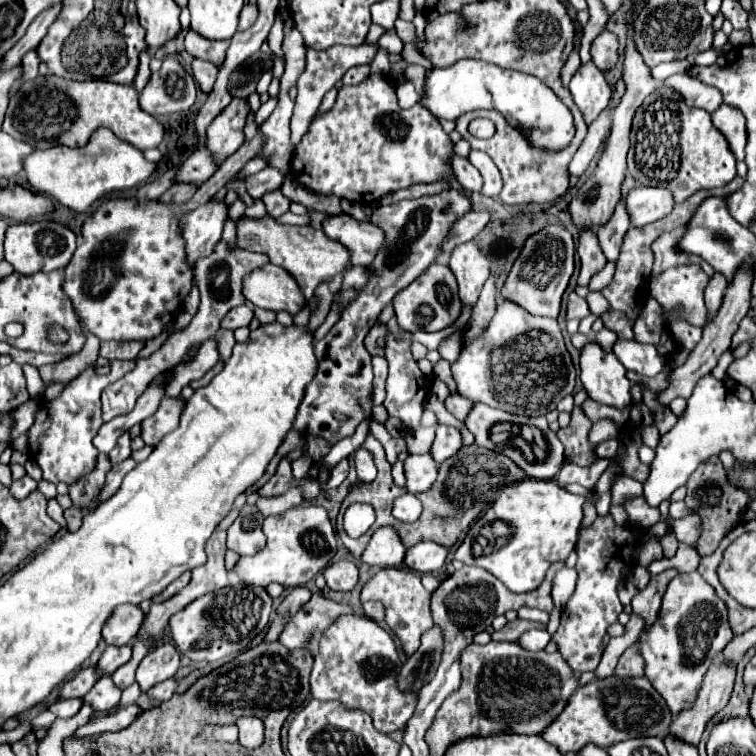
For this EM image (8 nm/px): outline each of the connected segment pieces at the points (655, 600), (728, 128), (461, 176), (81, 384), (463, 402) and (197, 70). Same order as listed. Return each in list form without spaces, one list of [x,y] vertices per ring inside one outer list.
[[[668,569],[660,575],[652,575],[650,577],[650,583],[636,593],[636,597],[632,599],[632,609],[634,613],[642,615],[646,619],[646,623],[650,625],[656,615],[658,615],[658,609],[660,609],[660,603],[662,603],[662,595],[670,583],[670,579],[678,573],[678,569]]]
[[[722,105],[718,111],[712,113],[712,123],[722,135],[726,135],[726,141],[728,141],[734,157],[738,161],[744,161],[744,145],[746,145],[746,119],[744,119],[744,115],[730,105]]]
[[[454,155],[452,171],[466,191],[470,191],[470,193],[480,193],[482,191],[482,175],[476,171],[476,167],[468,159]]]
[[[112,361],[108,375],[98,375],[92,367],[72,379],[56,399],[44,399],[36,411],[34,425],[28,431],[28,451],[34,463],[40,465],[42,477],[50,483],[72,485],[96,467],[98,451],[92,445],[98,429],[102,427],[100,391],[126,375],[134,361]]]
[[[450,395],[444,405],[446,405],[446,409],[448,409],[456,419],[464,421],[464,419],[468,417],[468,411],[472,411],[474,401],[470,401],[470,399],[462,397],[462,395]]]
[[[194,59],[192,61],[192,73],[194,73],[194,79],[200,85],[200,89],[204,93],[210,93],[212,85],[216,81],[216,75],[218,75],[216,65],[208,63],[208,61],[202,61],[202,59]]]

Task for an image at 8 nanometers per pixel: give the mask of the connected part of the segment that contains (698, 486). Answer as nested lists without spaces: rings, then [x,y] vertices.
[[[718,457],[708,459],[708,463],[702,463],[702,465],[690,475],[690,479],[688,479],[688,483],[686,483],[686,489],[688,489],[686,499],[684,499],[686,507],[692,507],[692,509],[700,515],[700,519],[702,519],[702,535],[700,535],[700,539],[698,539],[698,543],[696,543],[696,551],[698,551],[700,555],[710,555],[710,553],[718,547],[720,539],[722,539],[728,531],[732,531],[732,527],[736,527],[736,523],[738,523],[738,513],[740,513],[744,507],[748,507],[750,497],[748,497],[746,491],[742,491],[742,489],[738,489],[738,487],[732,487],[732,483],[728,481],[726,471],[724,471],[724,467],[722,467],[722,463],[720,463]]]

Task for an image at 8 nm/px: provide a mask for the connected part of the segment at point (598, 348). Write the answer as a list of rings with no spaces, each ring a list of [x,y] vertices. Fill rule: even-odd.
[[[590,341],[580,351],[580,379],[590,399],[614,405],[618,409],[632,403],[630,381],[626,379],[624,365],[618,363],[612,351],[604,351],[600,343]]]

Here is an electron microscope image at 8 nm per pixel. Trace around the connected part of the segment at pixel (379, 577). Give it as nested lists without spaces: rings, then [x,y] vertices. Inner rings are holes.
[[[388,567],[380,569],[364,587],[360,593],[360,600],[380,601],[386,609],[386,623],[394,631],[394,635],[400,639],[406,655],[410,657],[412,651],[420,645],[420,635],[432,627],[432,615],[430,615],[430,593],[422,587],[420,575],[416,575],[410,569],[404,567]]]

